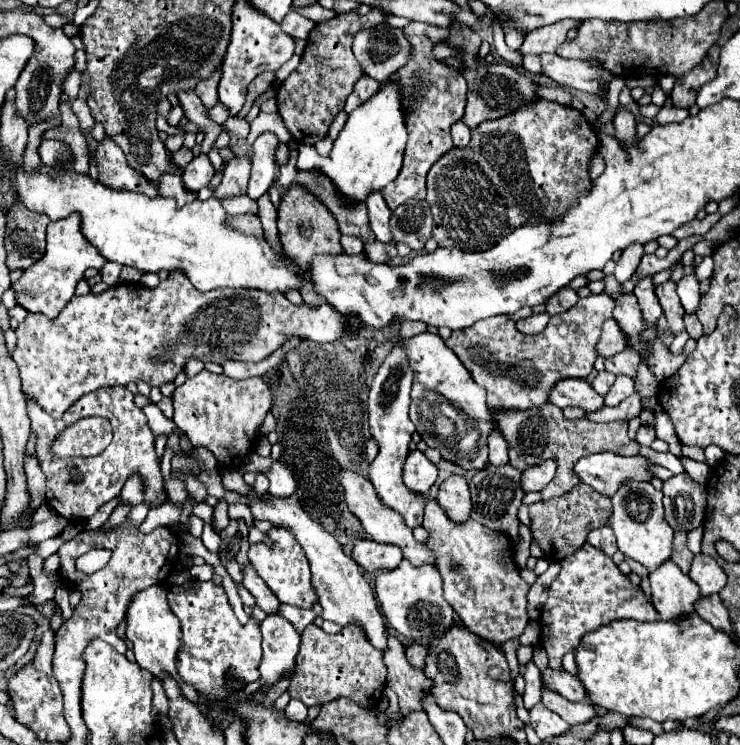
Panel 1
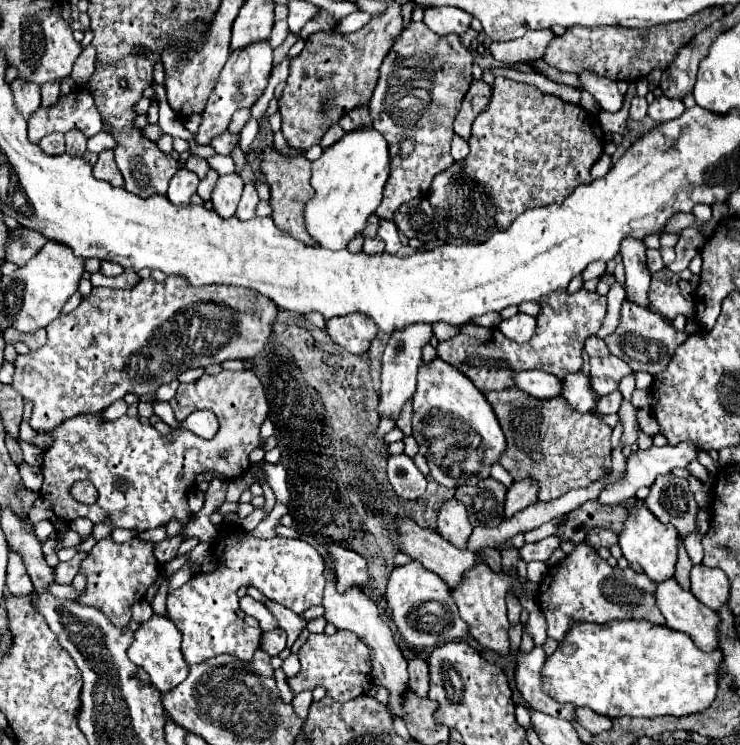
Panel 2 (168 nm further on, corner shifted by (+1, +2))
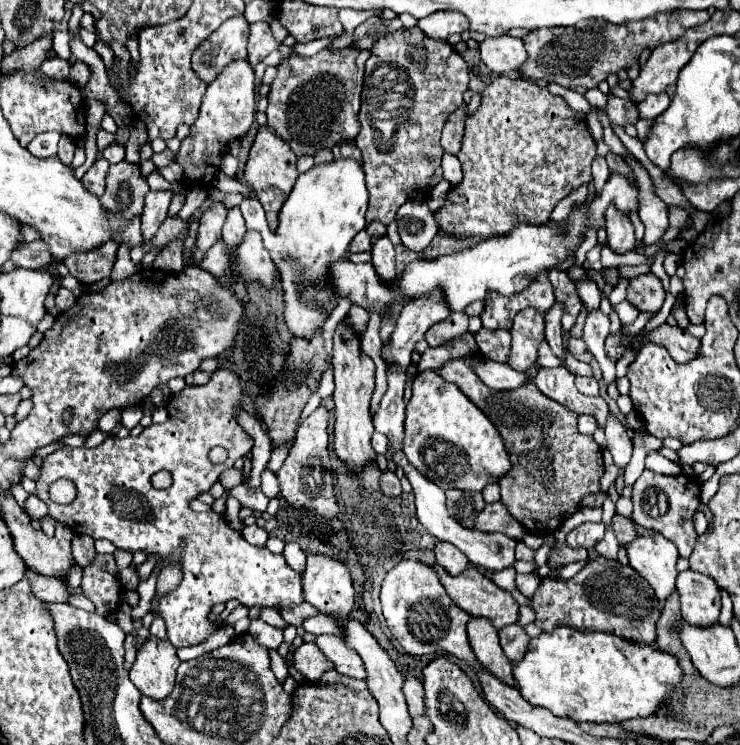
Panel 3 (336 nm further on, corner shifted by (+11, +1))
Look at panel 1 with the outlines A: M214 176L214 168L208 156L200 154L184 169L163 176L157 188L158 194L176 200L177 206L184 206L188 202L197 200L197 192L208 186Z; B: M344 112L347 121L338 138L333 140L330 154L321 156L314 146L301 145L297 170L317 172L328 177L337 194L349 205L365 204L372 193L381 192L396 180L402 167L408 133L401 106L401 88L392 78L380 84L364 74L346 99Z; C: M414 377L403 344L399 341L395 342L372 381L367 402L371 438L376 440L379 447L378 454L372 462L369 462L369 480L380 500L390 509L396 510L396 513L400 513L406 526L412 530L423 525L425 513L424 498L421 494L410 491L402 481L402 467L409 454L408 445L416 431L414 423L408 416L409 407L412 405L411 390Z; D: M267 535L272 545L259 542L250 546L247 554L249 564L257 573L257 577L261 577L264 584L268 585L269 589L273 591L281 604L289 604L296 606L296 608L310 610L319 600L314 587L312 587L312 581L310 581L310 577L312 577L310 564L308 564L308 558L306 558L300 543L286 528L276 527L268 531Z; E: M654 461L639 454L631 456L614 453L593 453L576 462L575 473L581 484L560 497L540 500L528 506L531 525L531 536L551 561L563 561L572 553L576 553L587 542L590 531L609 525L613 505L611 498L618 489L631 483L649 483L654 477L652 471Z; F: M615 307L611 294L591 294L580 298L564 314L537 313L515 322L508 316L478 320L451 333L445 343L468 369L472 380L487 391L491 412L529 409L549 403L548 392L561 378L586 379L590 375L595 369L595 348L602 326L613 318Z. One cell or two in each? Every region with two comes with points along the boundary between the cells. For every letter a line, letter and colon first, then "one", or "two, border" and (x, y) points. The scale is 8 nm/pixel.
A: two, border (180, 170), (180, 183), (183, 188), (196, 193)
B: two, border (381, 84), (374, 95), (362, 104), (359, 104), (347, 116)
C: one
D: one
E: two, border (581, 483), (589, 484), (598, 492), (610, 498)
F: two, border (551, 316), (544, 329), (534, 335), (524, 335), (519, 332), (514, 326), (515, 322)

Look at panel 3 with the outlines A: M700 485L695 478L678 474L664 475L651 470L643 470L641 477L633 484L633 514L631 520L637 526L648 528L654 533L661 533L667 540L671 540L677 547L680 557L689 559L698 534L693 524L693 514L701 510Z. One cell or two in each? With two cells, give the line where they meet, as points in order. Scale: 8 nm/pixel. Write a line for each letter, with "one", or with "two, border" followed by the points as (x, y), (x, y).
A: one

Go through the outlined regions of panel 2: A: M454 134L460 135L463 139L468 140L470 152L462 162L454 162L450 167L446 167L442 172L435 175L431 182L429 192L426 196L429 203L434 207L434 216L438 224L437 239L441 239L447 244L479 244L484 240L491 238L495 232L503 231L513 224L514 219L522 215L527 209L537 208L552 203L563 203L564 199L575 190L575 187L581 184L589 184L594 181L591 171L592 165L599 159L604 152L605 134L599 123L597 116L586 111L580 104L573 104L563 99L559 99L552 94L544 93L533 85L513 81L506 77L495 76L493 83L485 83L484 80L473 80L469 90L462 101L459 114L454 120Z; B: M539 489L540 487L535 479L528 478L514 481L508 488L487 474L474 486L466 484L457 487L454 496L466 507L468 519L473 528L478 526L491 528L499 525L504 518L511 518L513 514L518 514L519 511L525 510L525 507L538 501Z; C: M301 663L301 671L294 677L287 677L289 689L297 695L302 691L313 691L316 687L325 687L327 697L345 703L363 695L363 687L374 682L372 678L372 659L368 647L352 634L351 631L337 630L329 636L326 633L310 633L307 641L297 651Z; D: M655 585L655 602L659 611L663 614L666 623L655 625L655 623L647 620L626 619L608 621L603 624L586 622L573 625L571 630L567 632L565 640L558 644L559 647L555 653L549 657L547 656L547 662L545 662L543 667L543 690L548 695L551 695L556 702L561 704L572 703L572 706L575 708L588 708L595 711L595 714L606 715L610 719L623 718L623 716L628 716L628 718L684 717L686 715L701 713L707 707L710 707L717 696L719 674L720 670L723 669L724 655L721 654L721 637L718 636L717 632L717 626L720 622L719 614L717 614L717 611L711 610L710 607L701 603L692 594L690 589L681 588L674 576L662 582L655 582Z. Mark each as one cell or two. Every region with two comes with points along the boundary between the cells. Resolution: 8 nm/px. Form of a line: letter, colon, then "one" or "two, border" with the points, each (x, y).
A: two, border (492, 84), (490, 100), (474, 119), (468, 140)
B: two, border (507, 487), (503, 503), (504, 517)
C: one
D: two, border (663, 624), (688, 634), (702, 650), (720, 649)

